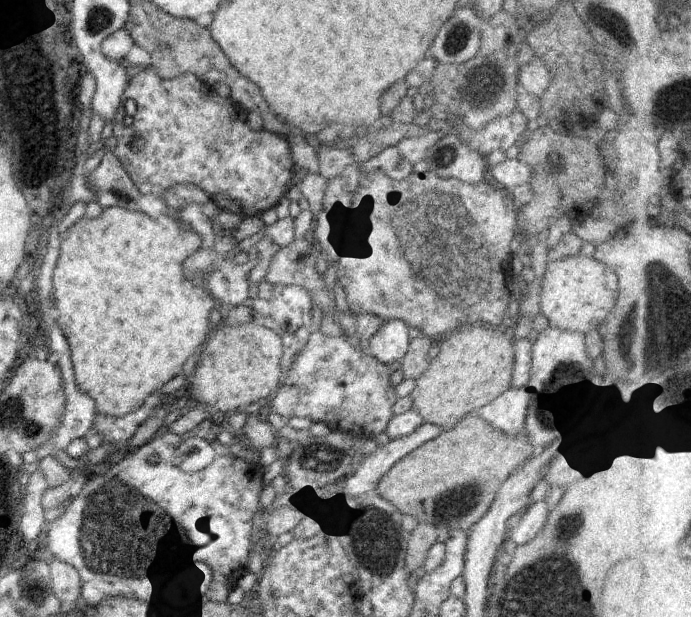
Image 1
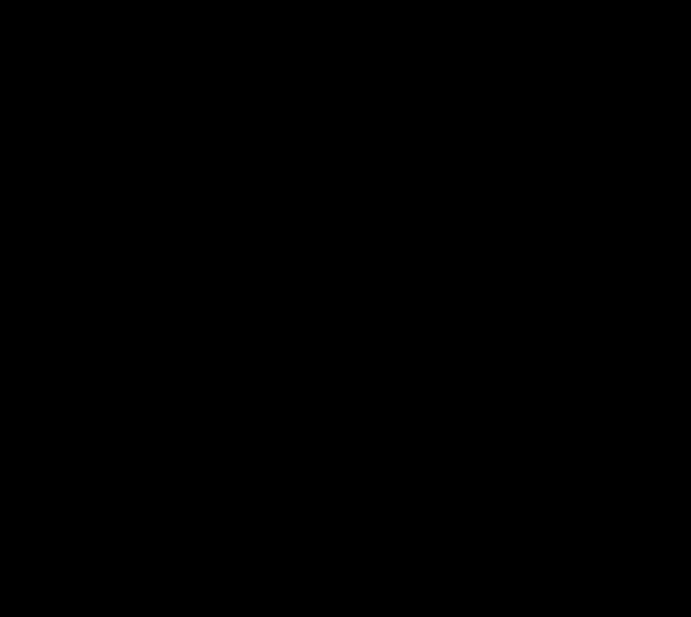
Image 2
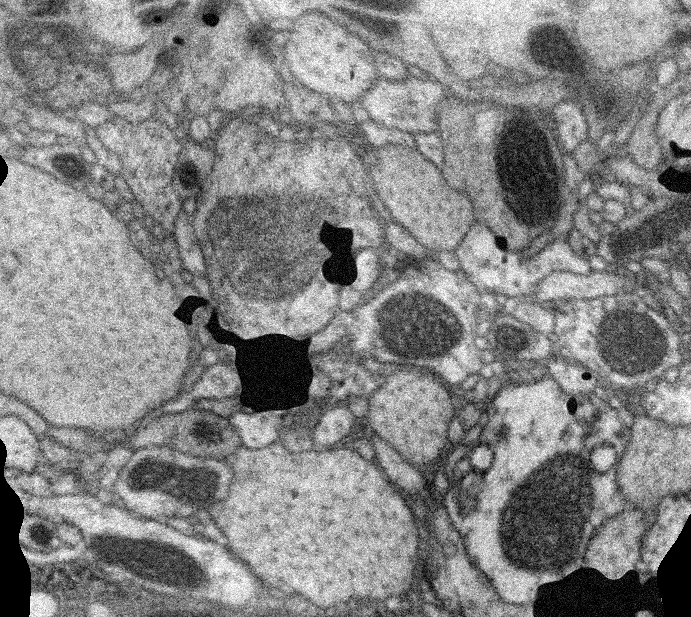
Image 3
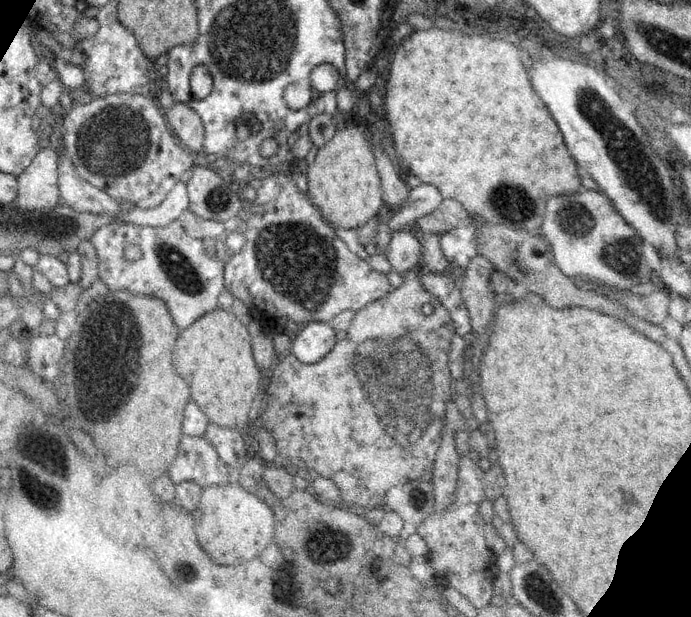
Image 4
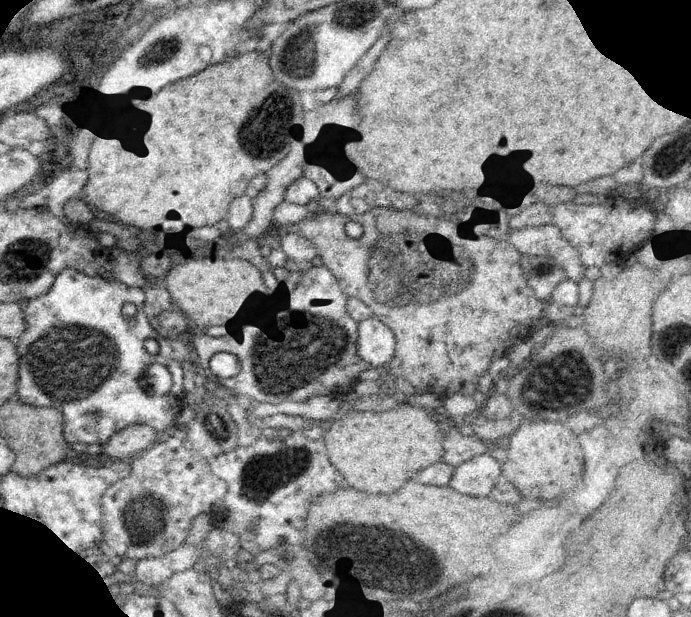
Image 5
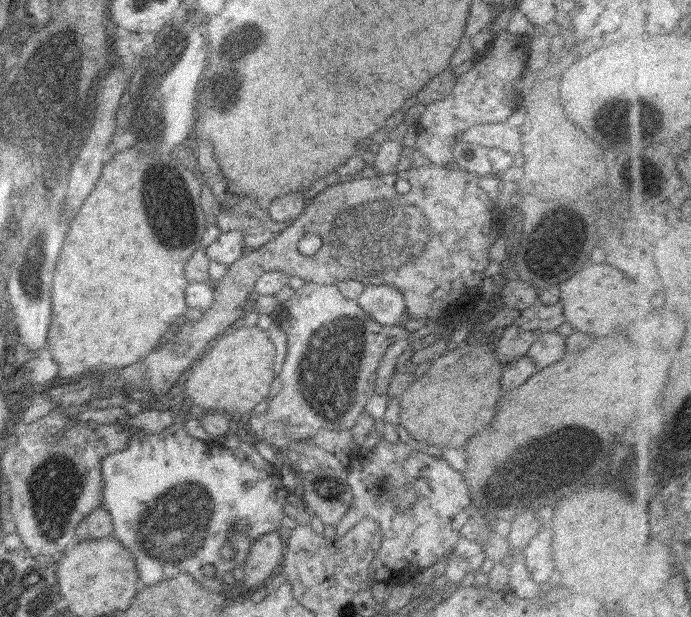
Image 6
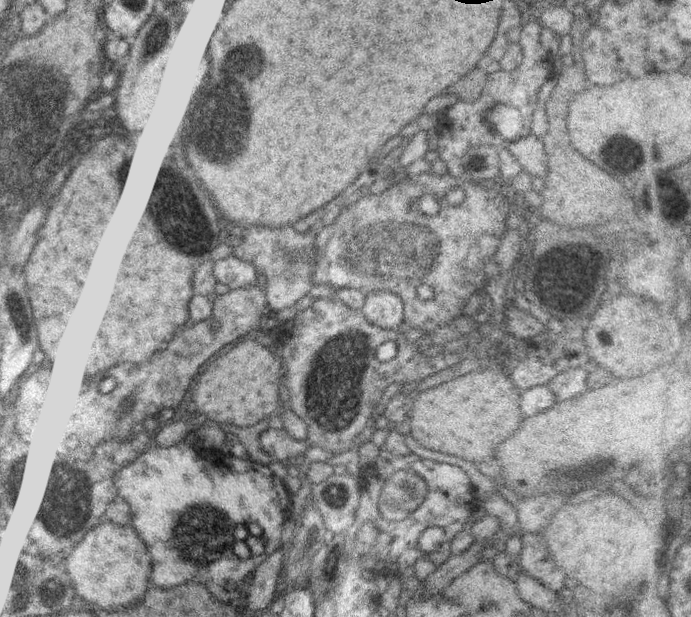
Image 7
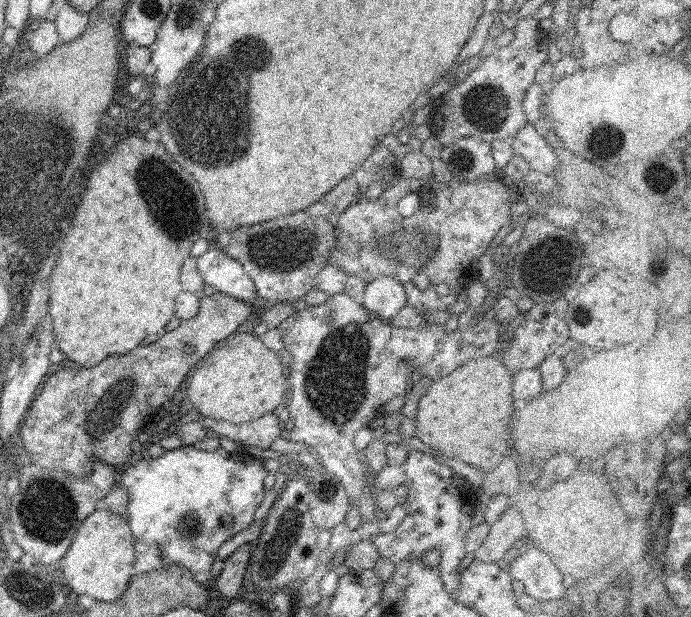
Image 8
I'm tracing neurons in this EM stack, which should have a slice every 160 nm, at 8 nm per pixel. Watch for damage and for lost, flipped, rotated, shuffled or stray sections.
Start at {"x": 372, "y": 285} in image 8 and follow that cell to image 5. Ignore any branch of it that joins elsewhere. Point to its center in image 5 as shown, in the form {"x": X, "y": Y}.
{"x": 376, "y": 348}

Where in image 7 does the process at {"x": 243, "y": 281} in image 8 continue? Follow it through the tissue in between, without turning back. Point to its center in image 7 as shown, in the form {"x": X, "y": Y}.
{"x": 232, "y": 271}

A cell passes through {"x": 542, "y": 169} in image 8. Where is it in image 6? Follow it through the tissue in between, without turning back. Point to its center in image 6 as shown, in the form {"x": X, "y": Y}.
{"x": 497, "y": 136}

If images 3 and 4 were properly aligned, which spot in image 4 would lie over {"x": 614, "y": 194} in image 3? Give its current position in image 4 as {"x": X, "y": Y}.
{"x": 34, "y": 279}

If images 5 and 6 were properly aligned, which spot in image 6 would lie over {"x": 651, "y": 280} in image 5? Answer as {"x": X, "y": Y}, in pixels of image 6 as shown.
{"x": 557, "y": 89}

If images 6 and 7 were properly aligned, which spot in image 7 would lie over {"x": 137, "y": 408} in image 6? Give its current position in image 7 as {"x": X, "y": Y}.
{"x": 148, "y": 414}

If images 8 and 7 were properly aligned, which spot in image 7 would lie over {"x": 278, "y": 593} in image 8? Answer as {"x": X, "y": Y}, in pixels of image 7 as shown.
{"x": 300, "y": 607}

